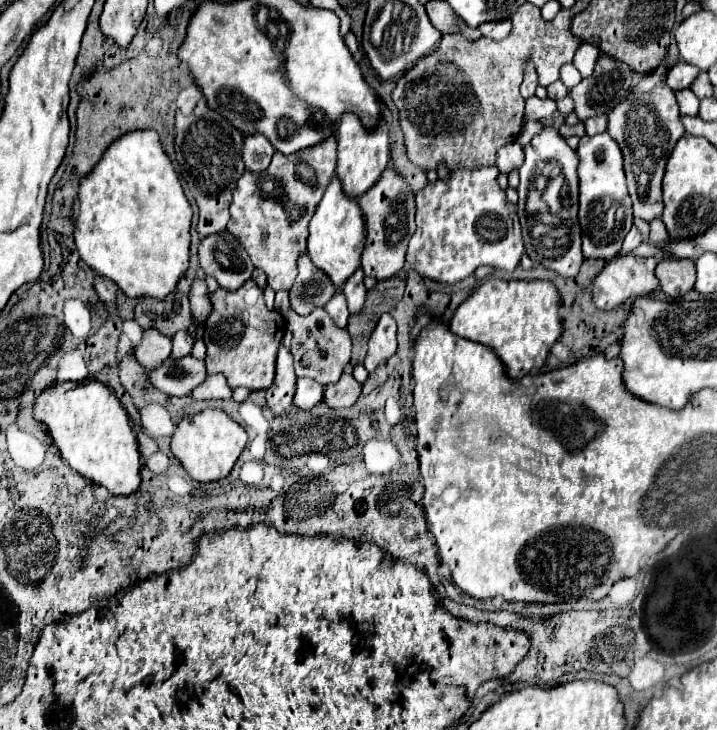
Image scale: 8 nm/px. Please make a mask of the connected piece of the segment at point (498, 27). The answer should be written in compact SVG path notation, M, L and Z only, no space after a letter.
M502 20L502 22L492 22L492 24L482 24L482 26L480 26L480 32L482 32L482 36L500 42L500 40L508 38L508 34L510 34L510 20L506 20L506 22Z

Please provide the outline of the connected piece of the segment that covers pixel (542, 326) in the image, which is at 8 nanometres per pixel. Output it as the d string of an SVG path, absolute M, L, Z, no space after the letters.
M486 280L458 306L450 330L460 338L490 346L504 362L508 376L520 380L544 366L550 348L564 332L560 292L550 280Z

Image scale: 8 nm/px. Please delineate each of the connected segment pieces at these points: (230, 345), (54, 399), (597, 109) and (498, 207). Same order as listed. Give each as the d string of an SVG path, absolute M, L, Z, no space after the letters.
M252 280L236 292L224 292L222 288L218 288L214 294L210 294L210 298L212 298L212 316L206 320L204 326L204 344L208 348L204 362L208 366L208 372L224 374L230 388L244 386L248 390L266 390L274 382L276 354L284 336L284 318L278 312L270 312L266 308L264 294Z
M86 380L72 390L70 390L70 384L54 384L52 388L44 390L38 396L36 408L34 408L34 418L38 422L46 424L46 430L52 436L54 444L58 446L62 458L70 464L70 468L78 470L84 478L106 488L112 496L130 496L140 490L140 486L142 486L142 476L140 476L142 456L140 456L136 432L130 426L124 406L120 404L116 394L108 386L104 386L96 380Z
M600 54L594 74L584 78L570 94L576 104L574 112L580 120L608 114L616 102L624 100L630 86L632 70L620 60L614 60L608 54Z
M496 166L480 168L476 172L458 170L458 172L452 172L452 180L448 184L440 180L434 184L430 182L422 192L418 192L416 232L410 240L406 262L412 264L412 268L423 279L451 284L470 276L478 266L492 266L496 270L506 270L506 272L512 272L518 266L520 256L524 252L522 230L516 216L516 206L506 200L504 190L500 190L496 182L488 182L488 180L496 180L498 174L500 172Z

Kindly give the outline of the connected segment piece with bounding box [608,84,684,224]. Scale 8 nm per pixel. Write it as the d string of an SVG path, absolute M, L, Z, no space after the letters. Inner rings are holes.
M660 84L650 94L644 94L638 100L620 102L608 116L608 134L620 144L620 150L624 154L624 170L628 180L628 192L634 204L634 218L642 218L648 224L656 218L662 218L664 204L660 184L664 166L676 140L684 134L678 104L674 100L674 90L666 84ZM626 122L632 122L628 138Z

